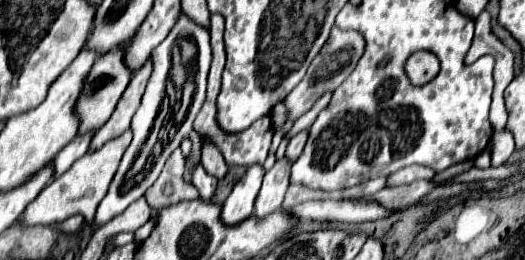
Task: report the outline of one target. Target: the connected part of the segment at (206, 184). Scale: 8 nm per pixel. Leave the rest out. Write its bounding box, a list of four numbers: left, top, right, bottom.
[191,163,217,201]

